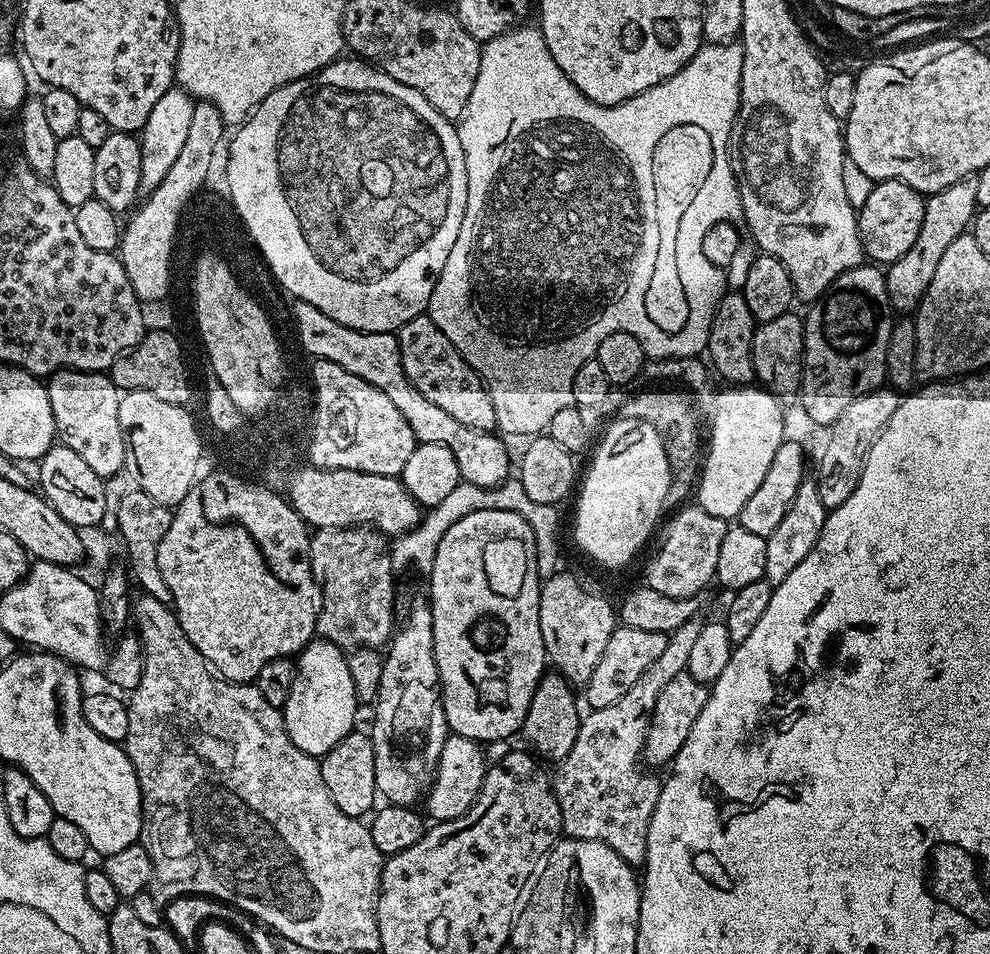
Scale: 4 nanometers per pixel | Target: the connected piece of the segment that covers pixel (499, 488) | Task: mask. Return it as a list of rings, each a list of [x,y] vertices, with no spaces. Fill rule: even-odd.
[[[509,478],[502,484],[497,484],[490,488],[483,488],[480,484],[461,483],[454,486],[454,490],[450,490],[450,494],[446,498],[442,498],[442,502],[438,502],[438,506],[427,509],[423,513],[422,519],[416,527],[411,528],[408,532],[403,532],[400,536],[395,537],[391,541],[392,549],[392,571],[397,574],[403,574],[404,571],[412,566],[420,566],[416,560],[412,560],[412,548],[433,548],[438,550],[438,542],[442,538],[442,534],[446,534],[446,530],[450,530],[450,526],[454,526],[454,522],[458,522],[462,518],[466,518],[466,514],[474,514],[478,510],[506,510],[518,514],[522,518],[526,518],[526,522],[530,526],[530,530],[536,536],[536,569],[542,578],[547,578],[558,571],[560,564],[560,516],[557,505],[543,504],[542,502],[533,502],[526,495],[526,490],[522,486],[522,482],[518,478]]]

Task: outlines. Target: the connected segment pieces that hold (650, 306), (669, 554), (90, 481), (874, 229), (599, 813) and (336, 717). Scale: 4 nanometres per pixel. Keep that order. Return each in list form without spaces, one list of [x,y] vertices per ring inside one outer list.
[[[513,26],[501,36],[495,36],[494,39],[487,41],[483,45],[480,54],[478,82],[474,82],[474,94],[470,94],[470,102],[458,121],[458,131],[462,142],[462,150],[464,151],[464,161],[466,162],[466,178],[468,179],[466,210],[462,218],[462,230],[458,230],[458,239],[454,241],[454,250],[450,250],[450,258],[446,258],[446,266],[442,266],[442,274],[434,286],[434,294],[430,298],[427,311],[430,313],[432,321],[444,331],[446,338],[450,338],[452,345],[463,356],[471,357],[470,363],[472,367],[480,373],[490,398],[494,402],[496,428],[501,433],[509,432],[512,436],[532,438],[547,429],[550,418],[554,418],[554,414],[558,414],[558,410],[562,410],[572,404],[572,375],[576,373],[578,366],[582,366],[585,358],[593,355],[593,352],[596,351],[602,342],[602,338],[606,338],[606,334],[614,334],[615,332],[634,334],[634,338],[638,338],[638,342],[642,346],[645,357],[653,360],[674,359],[680,356],[699,357],[707,349],[708,327],[712,325],[712,313],[722,295],[720,287],[723,286],[724,280],[720,277],[723,276],[721,269],[714,267],[710,262],[706,262],[706,254],[702,254],[702,238],[705,236],[706,230],[710,230],[710,226],[731,221],[733,218],[741,215],[738,186],[736,185],[736,179],[732,173],[730,158],[728,157],[728,135],[732,129],[733,122],[736,121],[736,111],[740,108],[740,75],[742,74],[744,46],[740,42],[705,43],[696,52],[695,58],[685,68],[678,70],[670,78],[666,78],[660,84],[655,84],[650,90],[646,90],[634,98],[623,100],[621,104],[606,106],[605,104],[595,104],[590,98],[586,98],[586,94],[582,94],[582,90],[578,90],[578,86],[574,86],[574,82],[570,82],[570,78],[566,78],[566,74],[560,69],[558,62],[554,62],[554,54],[550,54],[550,50],[546,46],[546,38],[540,32],[539,27],[520,27],[524,26]]]
[[[692,502],[689,508],[684,508],[668,524],[668,533],[656,552],[656,557],[648,564],[648,576],[646,582],[654,589],[666,594],[669,598],[690,598],[701,595],[704,587],[713,583],[716,567],[718,566],[718,550],[722,546],[722,538],[726,538],[729,525],[706,509],[701,508],[699,503]]]
[[[59,442],[53,443],[52,449],[38,461],[38,468],[39,491],[54,506],[54,510],[58,510],[60,517],[78,530],[92,527],[95,529],[103,516],[103,510],[106,509],[103,490],[105,477],[94,474],[94,470],[90,470],[90,466],[76,451]]]
[[[881,180],[871,187],[864,205],[859,205],[856,225],[865,257],[877,265],[887,266],[914,246],[914,238],[918,238],[918,230],[922,230],[925,197],[901,180]]]
[[[696,618],[687,620],[678,630],[668,633],[666,650],[642,670],[642,678],[638,678],[618,702],[591,709],[581,719],[578,738],[574,738],[570,754],[559,761],[560,773],[554,776],[565,837],[597,840],[615,850],[627,864],[643,865],[650,818],[654,806],[658,806],[662,783],[661,777],[642,763],[646,734],[654,706],[658,706],[658,694],[687,669],[692,647],[704,629],[704,624],[698,621]]]
[[[314,638],[296,660],[296,674],[290,697],[283,706],[288,737],[300,750],[322,758],[351,733],[360,701],[351,681],[347,655],[328,640]]]

